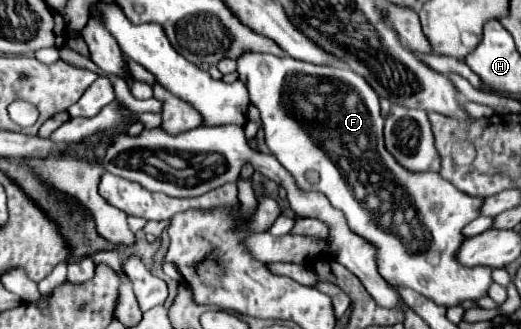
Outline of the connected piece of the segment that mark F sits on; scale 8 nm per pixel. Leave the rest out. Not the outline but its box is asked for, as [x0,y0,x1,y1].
[237,51,493,307]

